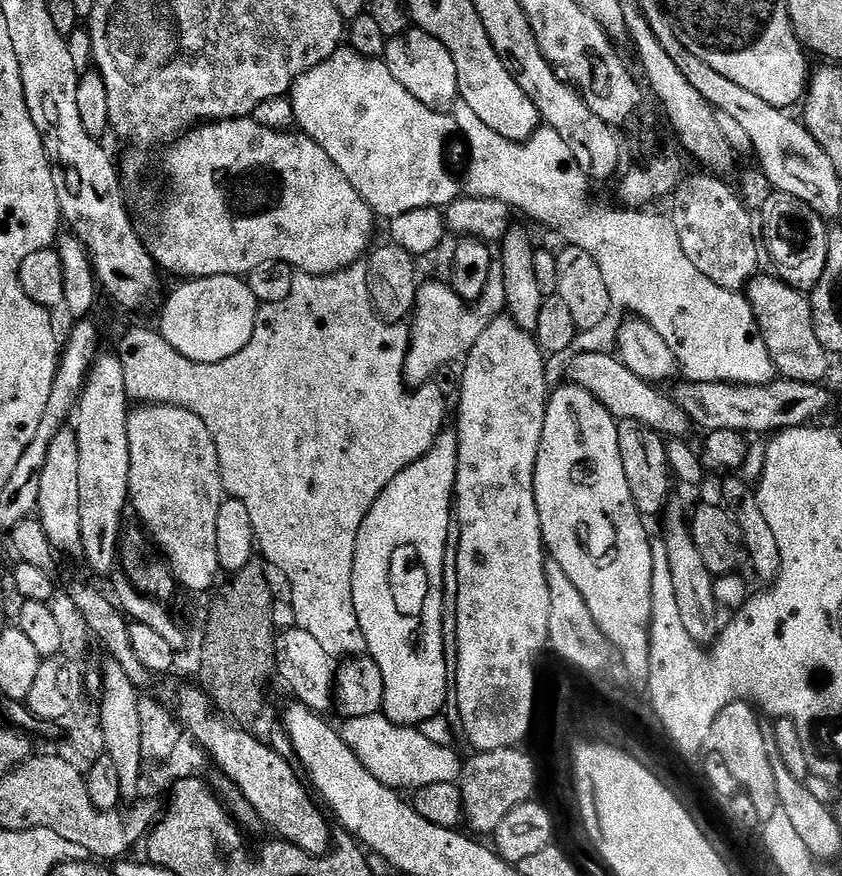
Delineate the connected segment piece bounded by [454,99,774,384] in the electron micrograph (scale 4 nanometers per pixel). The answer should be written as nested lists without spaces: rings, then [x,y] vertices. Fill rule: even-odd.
[[[457,99],[454,105],[454,124],[458,132],[460,128],[461,134],[468,139],[468,148],[472,151],[472,161],[468,164],[467,195],[478,199],[503,200],[511,209],[518,208],[526,215],[533,216],[538,223],[553,228],[564,239],[565,245],[590,253],[594,262],[598,262],[598,270],[602,270],[602,279],[606,282],[613,305],[617,309],[625,308],[628,311],[625,313],[633,317],[650,322],[650,326],[666,338],[666,346],[670,346],[676,355],[679,371],[685,372],[689,381],[768,384],[774,378],[770,350],[766,350],[766,342],[745,293],[726,290],[710,282],[706,274],[698,274],[694,262],[686,258],[686,250],[682,250],[682,242],[678,242],[678,230],[674,230],[667,215],[659,216],[652,212],[656,210],[633,210],[627,206],[599,208],[591,204],[588,201],[590,181],[583,170],[572,163],[570,146],[562,142],[558,130],[541,126],[524,143],[515,144],[502,138],[502,134],[494,134],[494,130],[490,130],[490,126],[486,126],[462,99]]]

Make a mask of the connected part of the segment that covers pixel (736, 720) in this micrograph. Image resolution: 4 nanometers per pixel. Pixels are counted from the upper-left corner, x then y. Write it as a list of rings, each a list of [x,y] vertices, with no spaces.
[[[737,702],[726,706],[726,710],[714,718],[708,744],[710,748],[720,748],[720,752],[724,752],[724,760],[732,764],[732,772],[748,784],[748,792],[752,792],[752,800],[756,800],[756,812],[761,812],[769,820],[780,808],[780,799],[774,782],[774,766],[770,766],[770,756],[766,754],[766,729],[760,725],[759,718],[757,709],[751,703]]]

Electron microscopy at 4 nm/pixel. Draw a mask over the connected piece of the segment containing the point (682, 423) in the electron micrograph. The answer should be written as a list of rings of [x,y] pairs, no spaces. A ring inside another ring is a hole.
[[[578,352],[571,357],[568,364],[567,379],[577,384],[582,390],[594,394],[602,406],[617,421],[633,420],[642,422],[642,426],[650,426],[665,438],[684,438],[688,431],[693,431],[694,425],[688,415],[676,405],[671,395],[663,396],[657,385],[638,378],[634,370],[630,370],[620,361],[619,355],[612,352]]]

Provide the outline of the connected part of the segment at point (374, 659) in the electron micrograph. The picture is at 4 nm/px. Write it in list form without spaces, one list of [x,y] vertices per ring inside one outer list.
[[[445,430],[436,437],[435,445],[423,456],[418,458],[398,478],[394,478],[378,494],[374,506],[370,506],[370,514],[362,522],[362,530],[358,530],[358,542],[354,550],[354,578],[352,589],[354,590],[354,610],[358,614],[358,626],[362,626],[362,634],[366,645],[367,655],[371,663],[382,670],[384,679],[384,707],[383,715],[392,719],[395,724],[407,724],[419,726],[430,718],[441,715],[445,704],[450,700],[450,661],[443,657],[443,634],[442,634],[442,606],[443,606],[443,558],[446,554],[446,542],[448,527],[454,523],[454,493],[456,491],[456,433]]]

